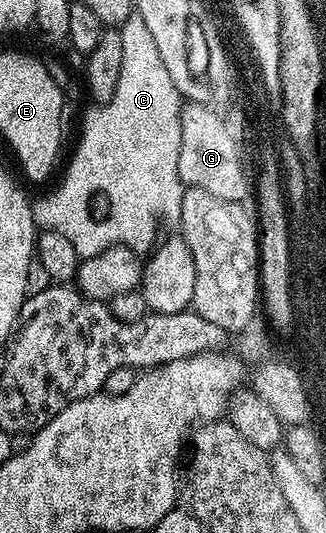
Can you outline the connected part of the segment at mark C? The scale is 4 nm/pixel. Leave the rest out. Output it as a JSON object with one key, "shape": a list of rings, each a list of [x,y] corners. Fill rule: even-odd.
{"shape":[[[127,17],[120,32],[124,60],[112,99],[95,104],[83,115],[82,134],[62,182],[32,205],[35,226],[67,237],[79,258],[91,257],[113,245],[126,245],[139,255],[149,254],[159,240],[158,224],[182,219],[184,184],[177,163],[184,101],[164,68],[144,19]],[[97,193],[103,193],[110,204],[103,217],[90,210],[90,200]]]}

